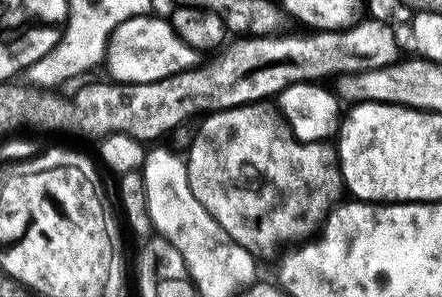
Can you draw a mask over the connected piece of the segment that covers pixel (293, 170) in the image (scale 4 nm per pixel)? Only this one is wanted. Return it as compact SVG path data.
M264 100L218 109L202 121L205 122L198 127L187 152L187 179L191 183L191 191L195 191L195 199L207 207L207 215L211 215L211 219L215 219L215 223L219 223L219 227L239 243L239 247L264 259L276 249L284 250L294 243L310 240L322 228L325 218L343 197L341 166L332 144L298 141L280 112Z

